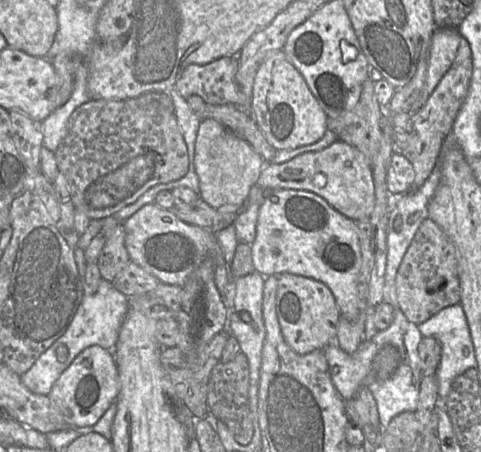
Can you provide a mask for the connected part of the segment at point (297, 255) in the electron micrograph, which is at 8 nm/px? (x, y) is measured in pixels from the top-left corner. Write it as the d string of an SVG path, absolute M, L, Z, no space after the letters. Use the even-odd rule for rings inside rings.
M309 191L267 192L268 197L258 212L256 236L250 245L255 272L263 276L291 273L318 280L332 292L341 317L356 319L360 314L356 282L362 258L355 221Z

